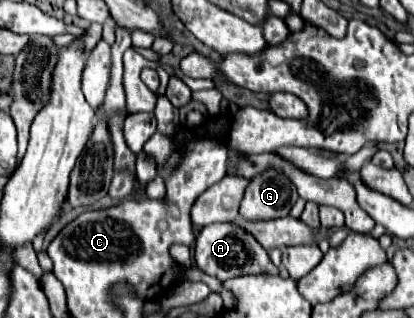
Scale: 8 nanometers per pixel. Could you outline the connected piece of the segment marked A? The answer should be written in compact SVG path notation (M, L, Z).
M213 223L203 227L195 241L193 257L201 271L205 271L211 277L217 277L219 281L227 281L239 275L257 275L257 273L279 275L277 267L269 261L267 251L255 241L255 237L231 223Z

